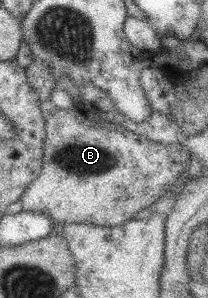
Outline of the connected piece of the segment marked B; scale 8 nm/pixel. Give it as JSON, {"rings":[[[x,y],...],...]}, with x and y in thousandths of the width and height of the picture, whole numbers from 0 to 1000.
{"rings":[[[236,336],[183,346],[216,406],[202,560],[183,594],[125,624],[96,658],[106,708],[212,715],[264,752],[317,745],[490,758],[582,755],[697,698],[760,691],[856,587],[909,560],[899,487],[837,477],[745,480],[500,399],[433,399],[361,362],[284,366]]]}

